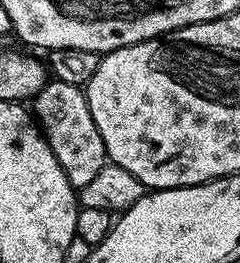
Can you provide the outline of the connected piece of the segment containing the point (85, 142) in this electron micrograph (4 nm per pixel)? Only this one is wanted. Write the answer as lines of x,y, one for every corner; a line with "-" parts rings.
53,79
46,82
39,94
33,96
31,111
51,153
55,153
55,161
59,161
63,173
67,173
69,184
75,189
88,185
99,169
105,167
107,156
103,137
99,137
99,129
95,129
95,117
91,117
84,90
67,85
67,81

